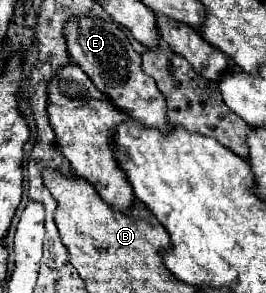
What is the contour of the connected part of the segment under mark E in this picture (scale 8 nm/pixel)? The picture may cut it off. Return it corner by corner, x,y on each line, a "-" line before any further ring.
79,17
65,25
65,39
71,59
121,111
125,111
129,117
143,123
145,127
155,127
163,133
169,129
163,93
157,89
155,81
143,73
141,55
133,51
127,35
119,29
117,23
107,23
97,17

